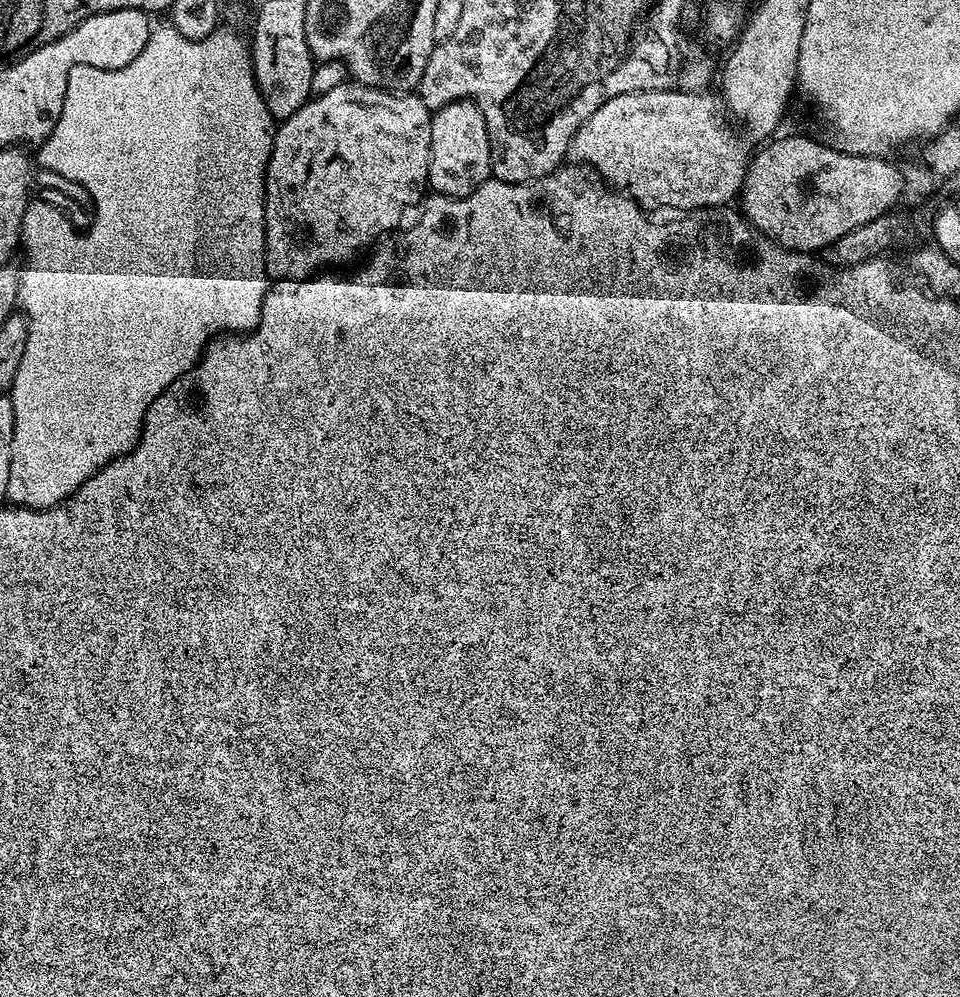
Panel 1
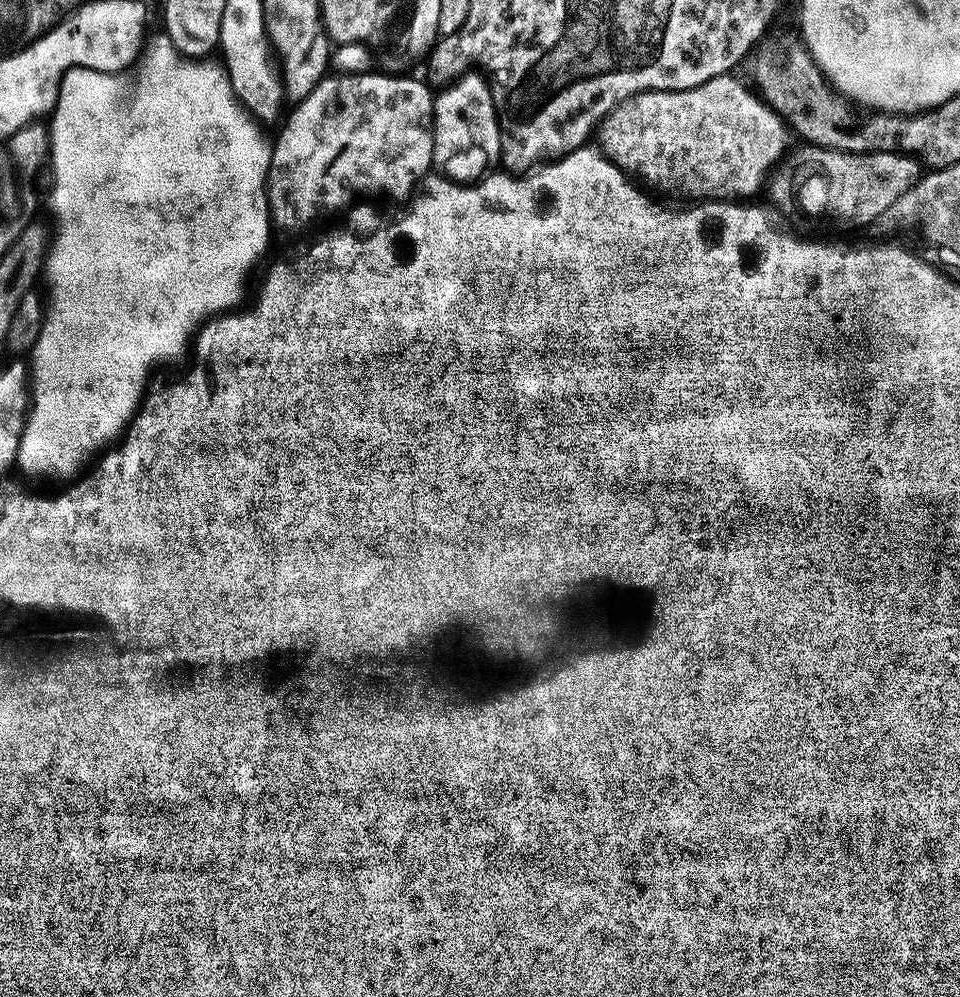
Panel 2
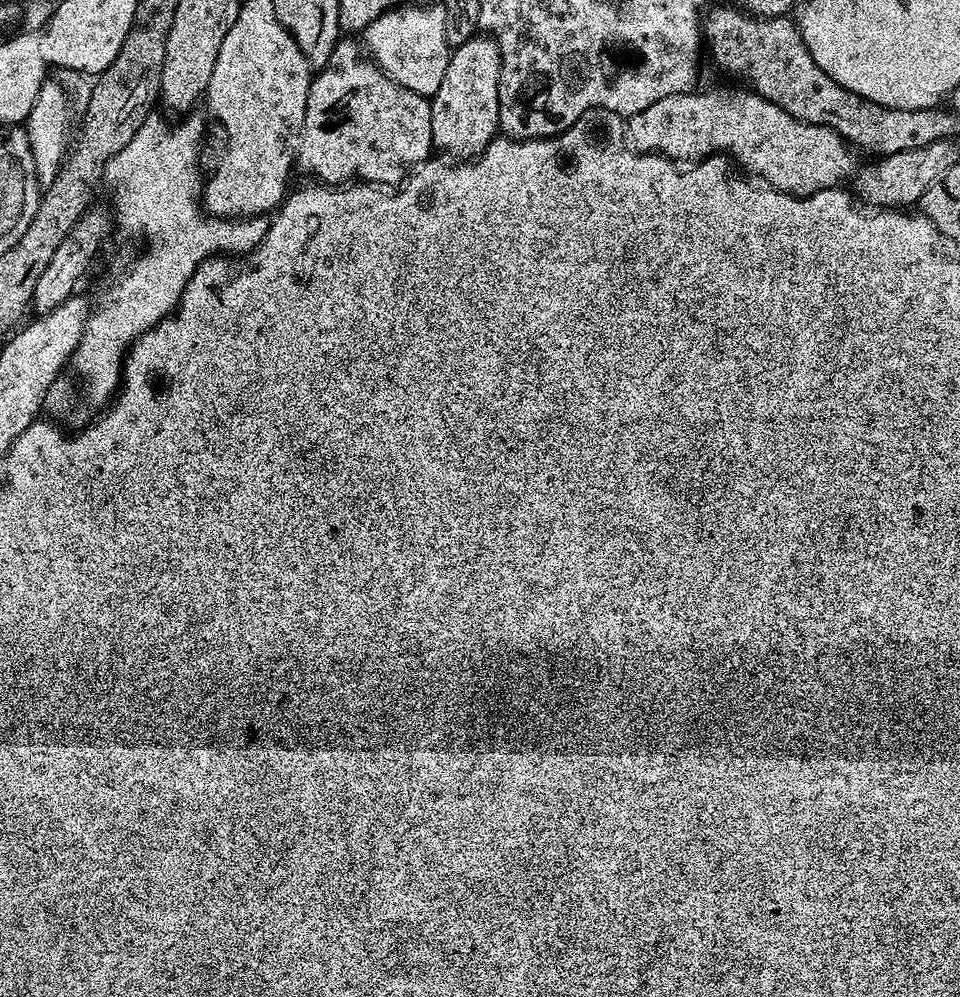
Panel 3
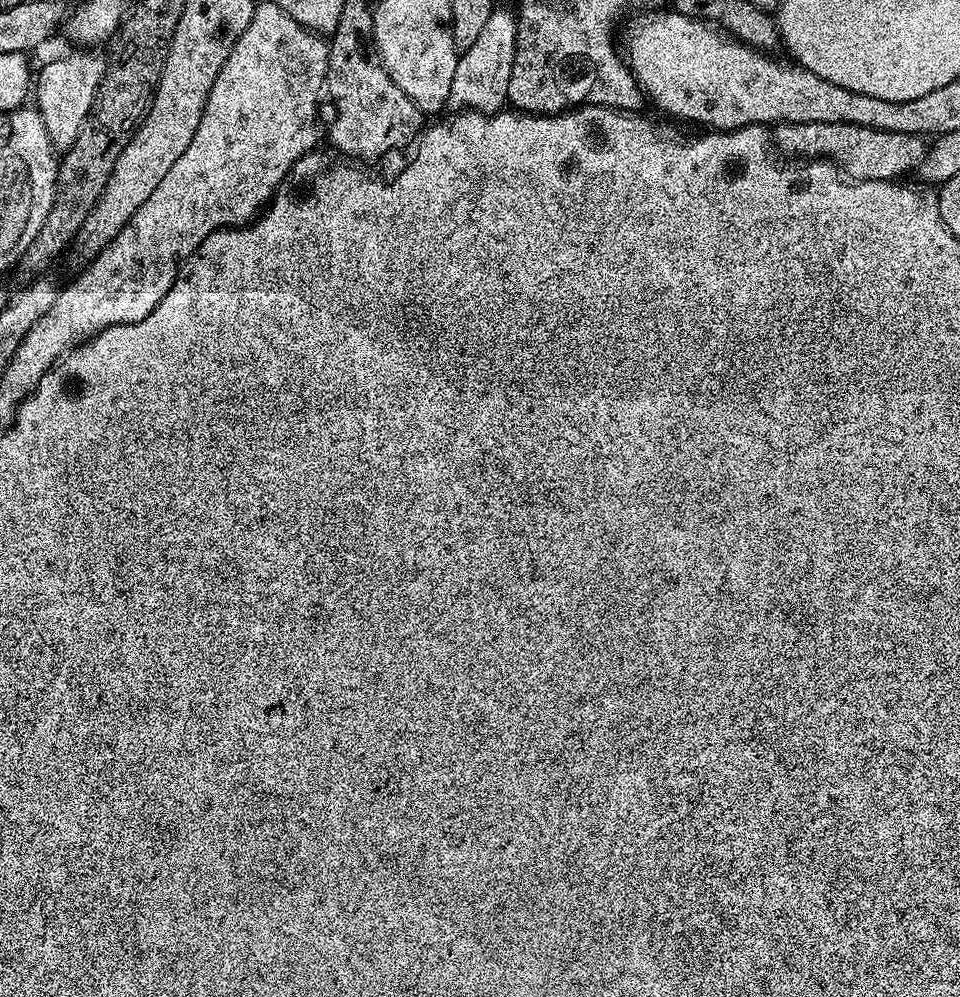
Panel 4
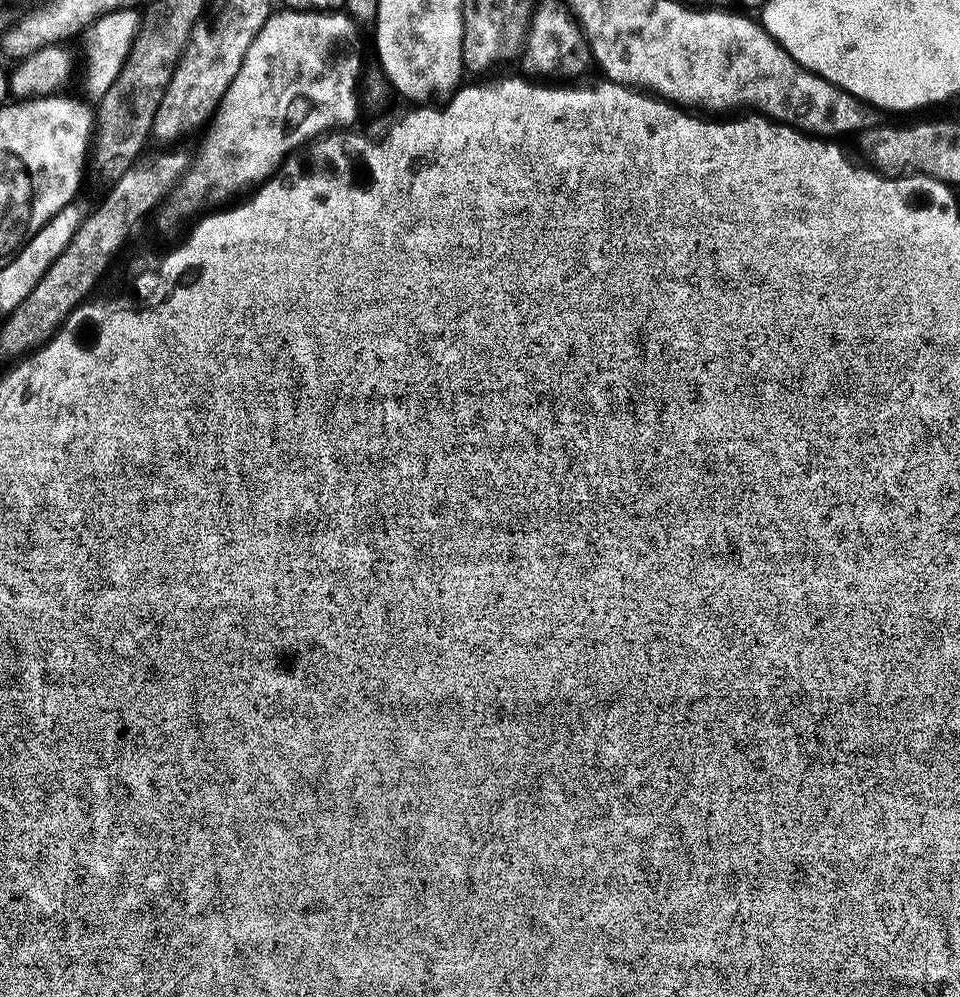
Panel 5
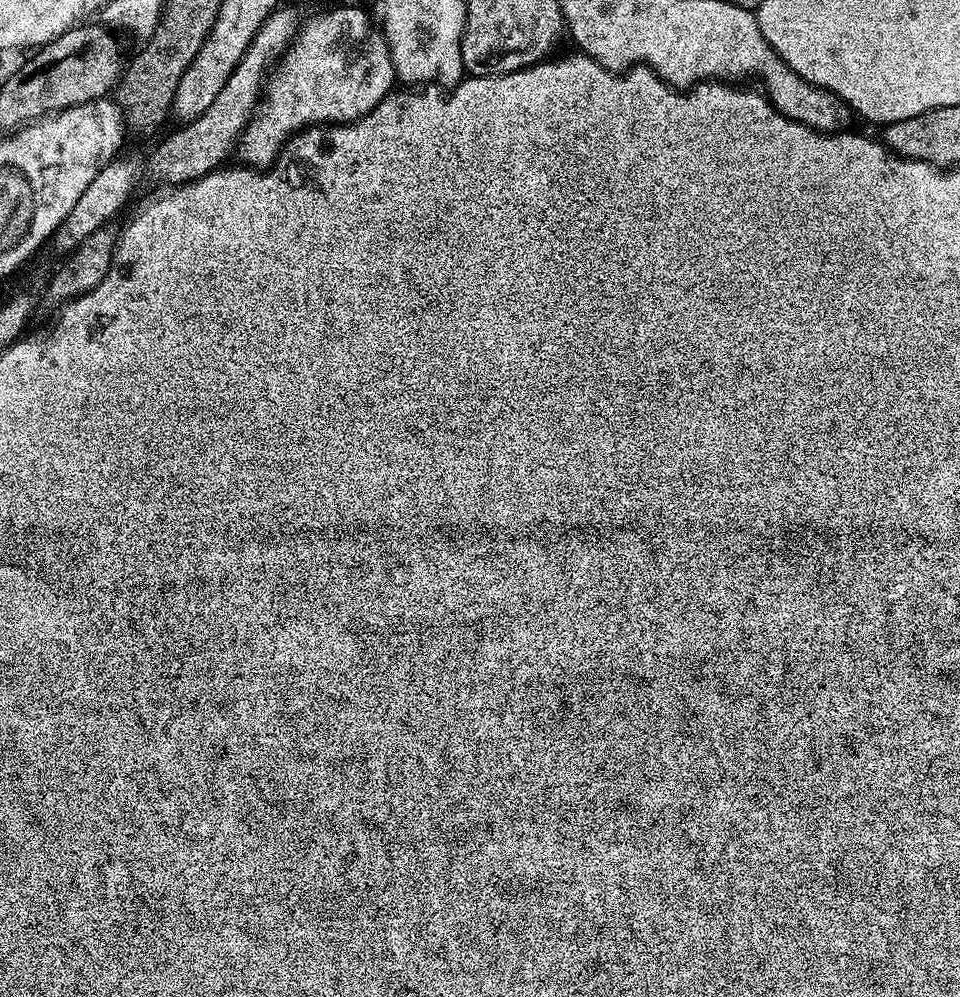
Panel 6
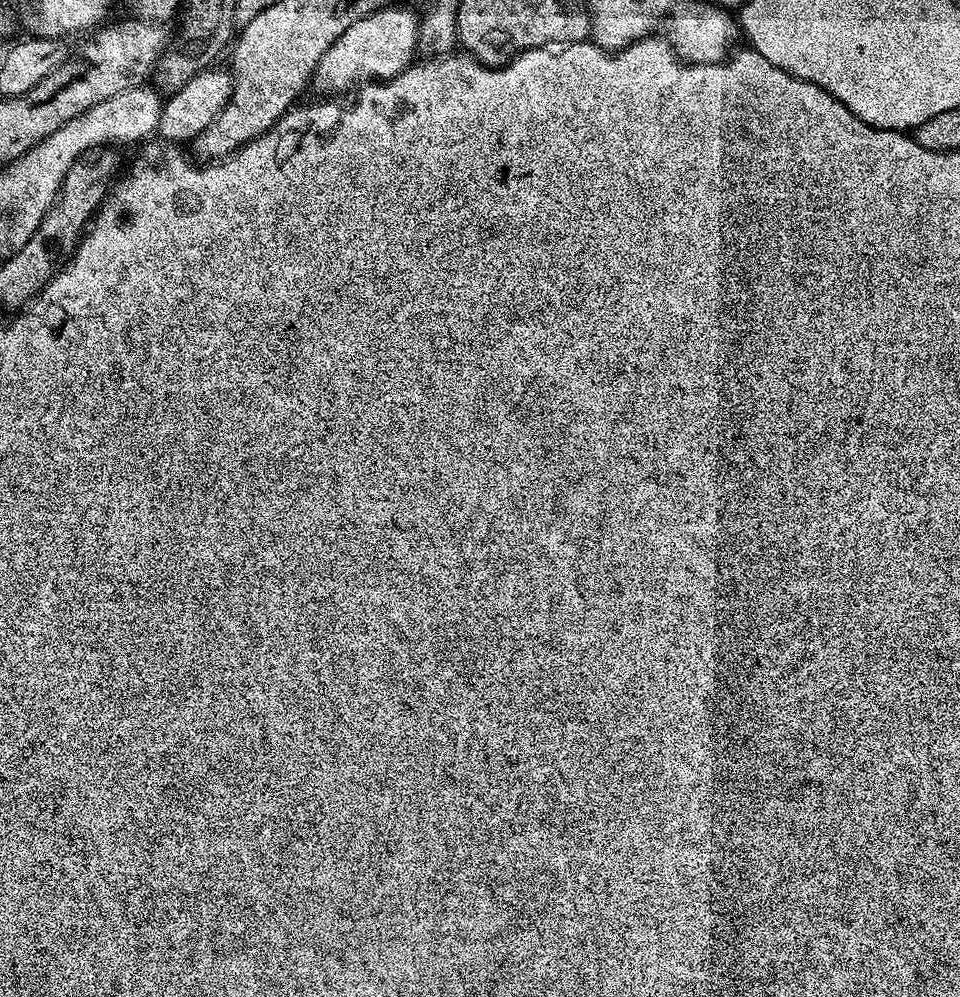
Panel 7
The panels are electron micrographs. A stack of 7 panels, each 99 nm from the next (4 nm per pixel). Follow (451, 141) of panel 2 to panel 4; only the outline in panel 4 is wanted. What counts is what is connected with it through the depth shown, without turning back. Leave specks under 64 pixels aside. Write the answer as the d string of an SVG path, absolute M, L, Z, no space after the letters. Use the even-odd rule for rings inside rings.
M504 8L493 9L482 33L474 45L466 48L458 57L447 103L456 110L471 110L491 114L501 111L508 99L510 74L513 72L516 53L517 17Z

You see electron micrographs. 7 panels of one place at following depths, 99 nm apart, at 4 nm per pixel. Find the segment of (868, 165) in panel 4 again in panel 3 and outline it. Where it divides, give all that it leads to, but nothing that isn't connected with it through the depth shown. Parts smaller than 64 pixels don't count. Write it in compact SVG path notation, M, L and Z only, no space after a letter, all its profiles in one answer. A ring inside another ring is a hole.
M693 90L674 94L666 98L658 98L654 106L646 106L638 114L627 117L626 136L633 149L644 154L659 154L667 156L669 160L677 162L700 162L706 156L727 154L737 165L748 164L754 166L761 159L768 156L778 160L786 155L790 161L793 160L824 160L824 176L820 176L820 184L827 188L837 187L841 182L857 171L857 153L853 145L849 144L835 132L826 126L814 126L801 120L795 120L786 110L774 106L769 100L764 100L755 94L744 92L700 92Z

